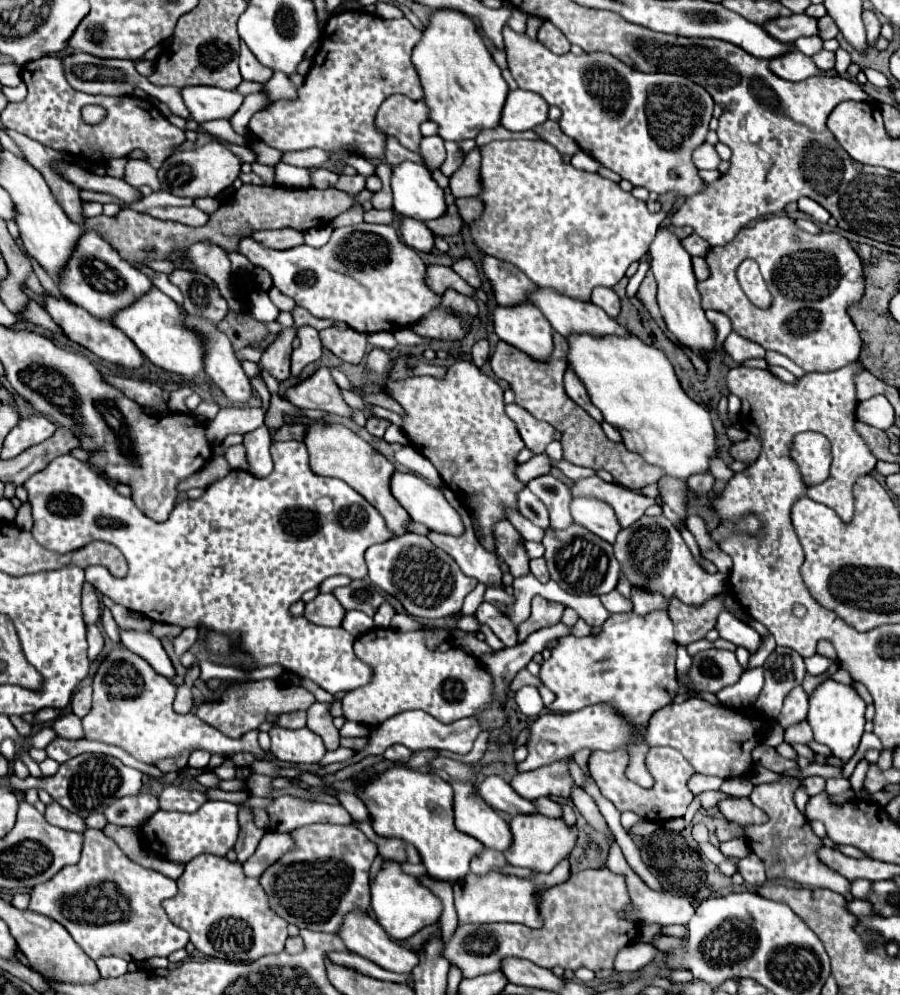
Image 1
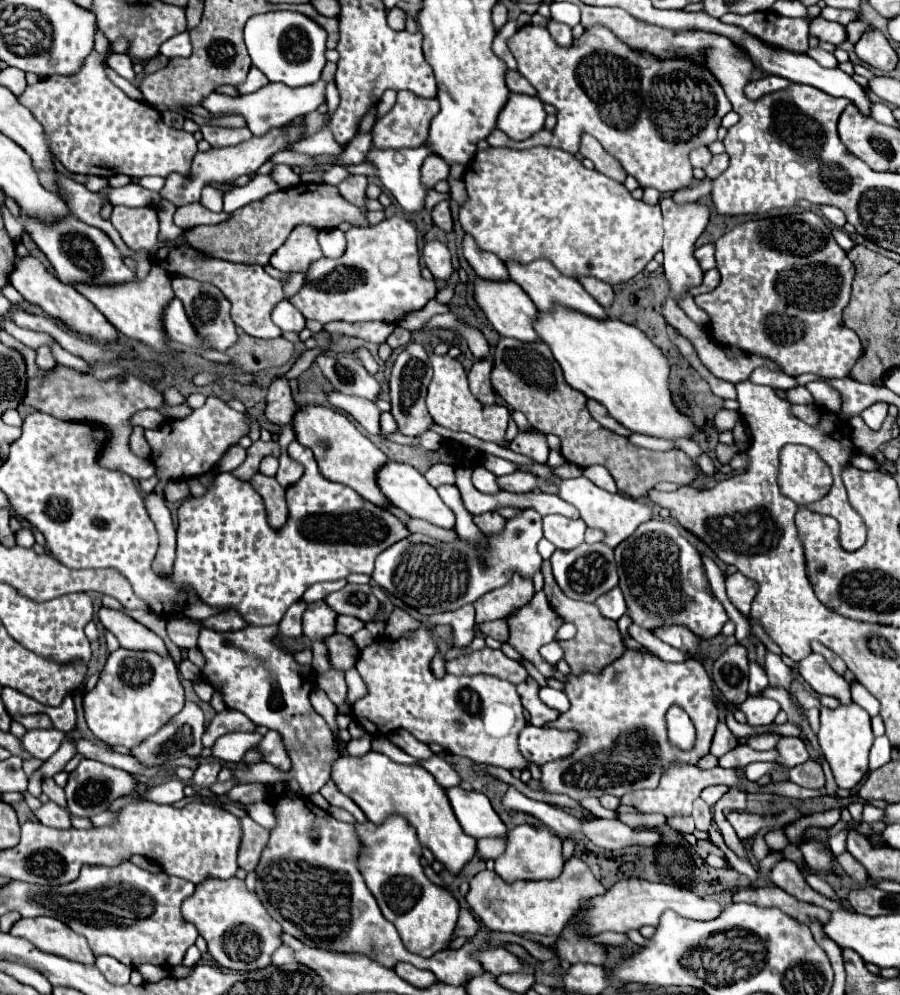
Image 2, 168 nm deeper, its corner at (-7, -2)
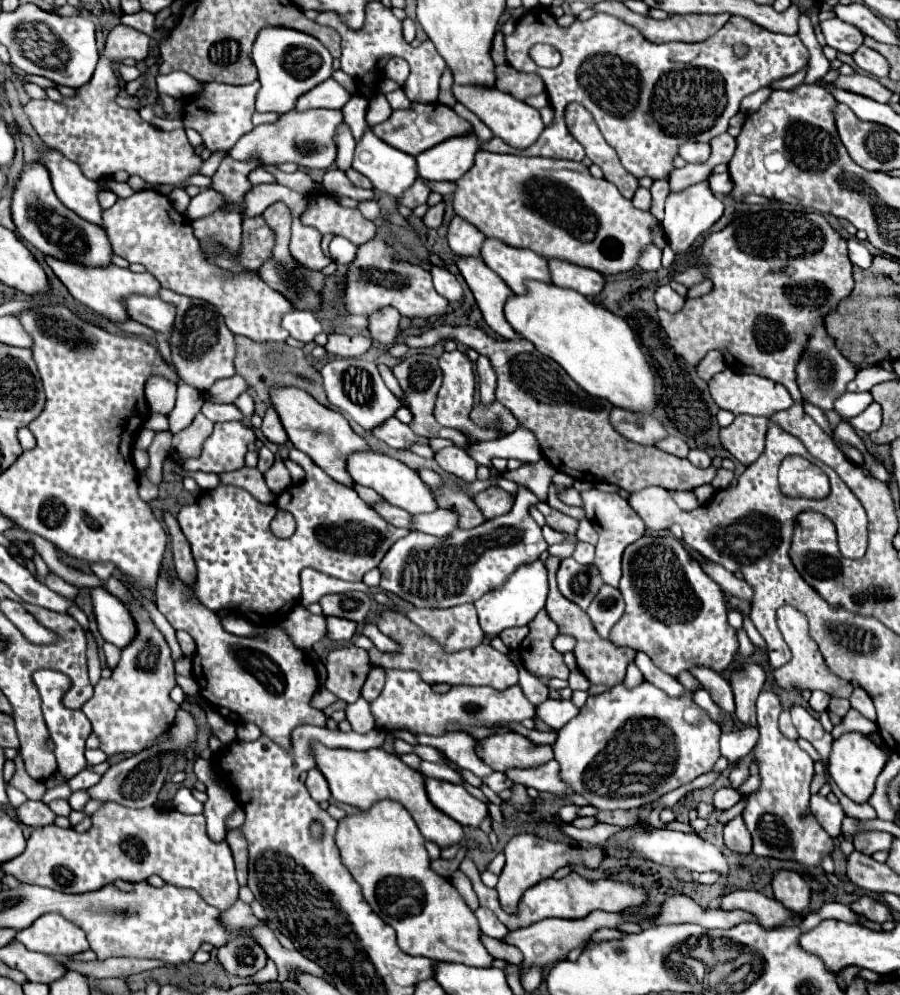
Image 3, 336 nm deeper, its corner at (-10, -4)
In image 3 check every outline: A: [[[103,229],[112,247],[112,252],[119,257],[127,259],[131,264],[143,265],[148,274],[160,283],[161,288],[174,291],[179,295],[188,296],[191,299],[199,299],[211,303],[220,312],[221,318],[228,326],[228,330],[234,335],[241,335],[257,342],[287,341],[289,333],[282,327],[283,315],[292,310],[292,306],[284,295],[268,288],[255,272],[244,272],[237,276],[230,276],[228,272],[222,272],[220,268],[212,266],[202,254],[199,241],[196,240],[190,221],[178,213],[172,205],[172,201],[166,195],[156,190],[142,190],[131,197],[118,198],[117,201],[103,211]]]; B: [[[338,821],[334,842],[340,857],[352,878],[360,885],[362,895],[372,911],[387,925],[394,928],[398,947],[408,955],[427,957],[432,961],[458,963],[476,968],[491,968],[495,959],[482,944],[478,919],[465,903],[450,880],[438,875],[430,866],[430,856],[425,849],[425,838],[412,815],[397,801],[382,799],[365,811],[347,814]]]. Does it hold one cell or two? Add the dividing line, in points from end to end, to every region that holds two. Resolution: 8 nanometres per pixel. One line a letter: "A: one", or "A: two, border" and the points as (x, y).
A: one
B: one

